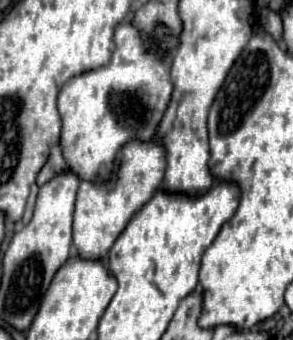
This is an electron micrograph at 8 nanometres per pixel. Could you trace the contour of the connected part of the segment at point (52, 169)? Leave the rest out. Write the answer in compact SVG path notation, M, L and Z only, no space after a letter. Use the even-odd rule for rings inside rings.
M52 145L52 147L50 147L48 161L46 161L46 165L40 169L36 183L38 183L38 185L44 185L46 181L50 181L54 175L62 173L64 169L66 169L66 161L64 161L64 157L62 157L62 149L60 149L60 145Z

